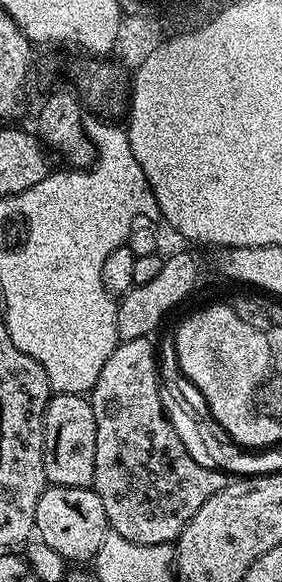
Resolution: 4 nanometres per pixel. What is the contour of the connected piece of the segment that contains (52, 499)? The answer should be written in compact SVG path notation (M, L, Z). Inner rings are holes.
M45 486L36 510L35 534L39 542L50 545L50 549L54 549L54 553L58 553L69 564L84 565L95 560L98 549L102 549L102 541L108 536L109 530L106 509L102 509L102 501L96 496L95 490L86 487Z

